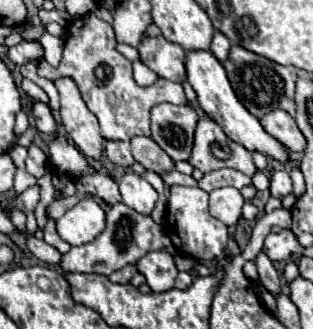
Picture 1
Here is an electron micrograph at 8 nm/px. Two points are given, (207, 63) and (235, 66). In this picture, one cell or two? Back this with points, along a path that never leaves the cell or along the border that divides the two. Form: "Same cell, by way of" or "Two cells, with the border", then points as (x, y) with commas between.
Two cells, with the border (222, 62), (227, 72), (229, 83), (231, 83), (239, 101), (241, 101), (244, 108), (251, 115), (260, 120)

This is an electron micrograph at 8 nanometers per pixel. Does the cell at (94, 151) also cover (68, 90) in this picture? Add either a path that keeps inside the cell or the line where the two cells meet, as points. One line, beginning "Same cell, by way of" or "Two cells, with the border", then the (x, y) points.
Same cell, by way of (92, 135)

